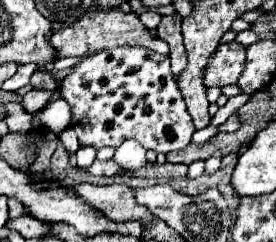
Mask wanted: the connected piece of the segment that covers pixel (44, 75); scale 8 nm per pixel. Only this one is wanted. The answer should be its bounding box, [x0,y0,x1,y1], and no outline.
[31,70,57,92]

